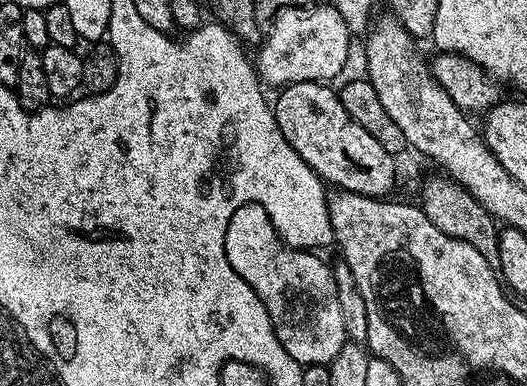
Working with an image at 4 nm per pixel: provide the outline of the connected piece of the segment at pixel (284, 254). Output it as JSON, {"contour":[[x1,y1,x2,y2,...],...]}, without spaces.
{"contour":[[267,243,267,279,250,279,247,284,263,300,271,318,275,336,280,345,304,368,309,366,328,366,343,346,349,342,345,333,345,320,341,314,341,300,337,297,337,281,331,267,318,259,318,254,303,249,288,247,286,243]]}

